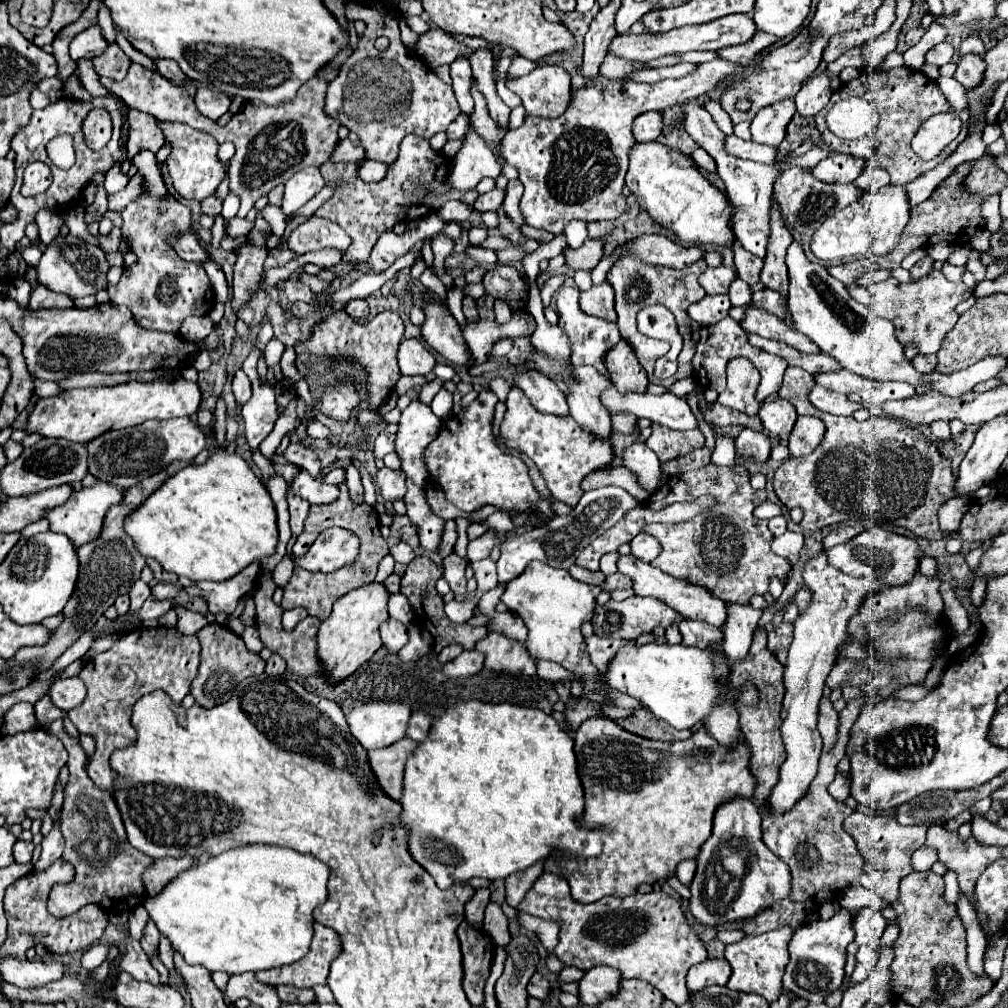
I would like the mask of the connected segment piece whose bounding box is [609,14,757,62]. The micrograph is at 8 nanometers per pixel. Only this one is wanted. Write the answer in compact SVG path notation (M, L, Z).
M729 14L725 18L719 18L717 22L709 22L709 26L683 26L677 30L669 30L663 34L623 34L617 36L611 44L609 44L609 52L617 52L623 58L629 60L641 60L641 62L649 62L653 58L661 58L665 54L677 54L677 52L689 52L689 50L721 50L727 46L737 46L737 44L745 44L753 38L757 26L753 22L751 16L747 14Z

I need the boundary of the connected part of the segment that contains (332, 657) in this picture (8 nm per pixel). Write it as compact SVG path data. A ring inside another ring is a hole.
M369 582L341 596L333 604L331 616L321 624L317 634L317 644L319 644L317 652L321 662L325 662L327 678L331 682L339 682L351 676L357 668L361 668L363 662L367 662L381 648L379 626L389 618L389 612L387 612L389 596L391 592L385 588L385 584Z

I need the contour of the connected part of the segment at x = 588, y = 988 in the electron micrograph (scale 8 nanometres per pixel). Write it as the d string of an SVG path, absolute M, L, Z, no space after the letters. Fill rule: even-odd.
M595 966L579 980L579 1004L597 1006L601 1000L617 994L621 974L609 966Z

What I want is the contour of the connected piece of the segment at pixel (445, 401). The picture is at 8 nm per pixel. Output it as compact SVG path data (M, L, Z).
M441 388L441 390L437 392L437 396L433 398L433 402L431 402L431 410L433 410L433 414L437 414L441 420L445 420L449 414L453 414L451 406L453 406L451 392L447 392L447 390Z

